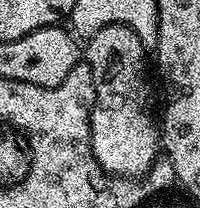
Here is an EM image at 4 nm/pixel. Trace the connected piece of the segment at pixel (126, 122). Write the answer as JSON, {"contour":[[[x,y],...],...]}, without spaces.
{"contour":[[[108,24],[87,39],[85,63],[90,65],[96,82],[95,106],[91,112],[91,148],[105,172],[118,178],[140,178],[158,159],[162,148],[162,132],[158,112],[154,110],[154,94],[146,74],[145,44],[126,24]]]}

